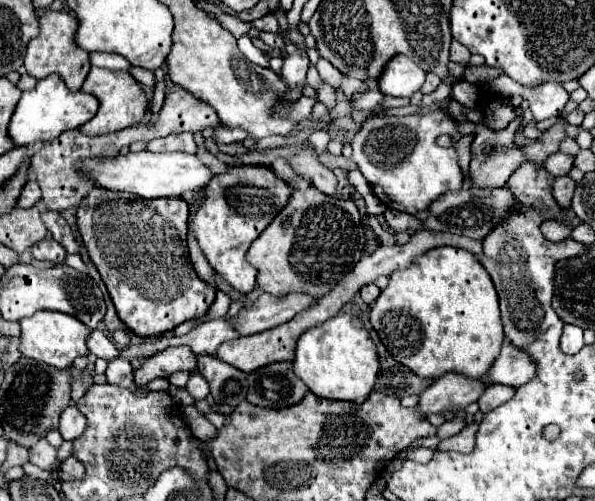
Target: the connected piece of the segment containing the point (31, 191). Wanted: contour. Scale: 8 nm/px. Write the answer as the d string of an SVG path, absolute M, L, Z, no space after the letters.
M28 179L26 185L22 187L22 195L18 199L18 207L22 209L28 209L28 207L34 207L38 201L42 199L42 193L40 193L40 187L34 179Z

